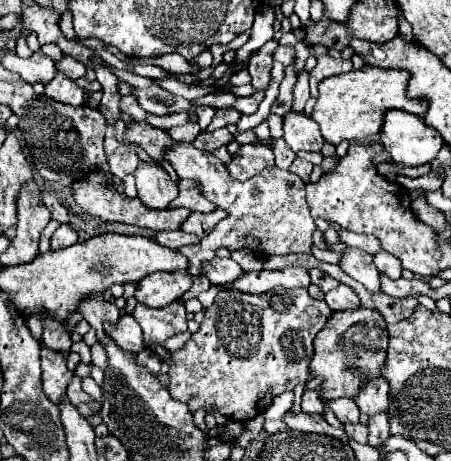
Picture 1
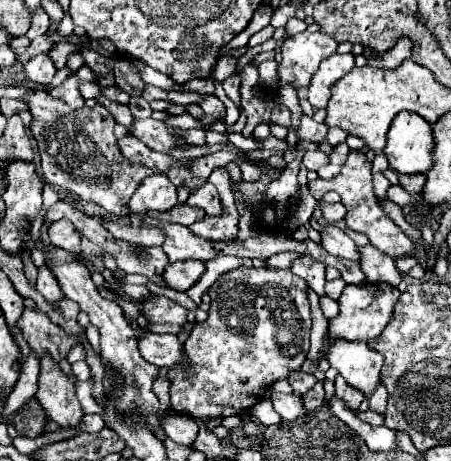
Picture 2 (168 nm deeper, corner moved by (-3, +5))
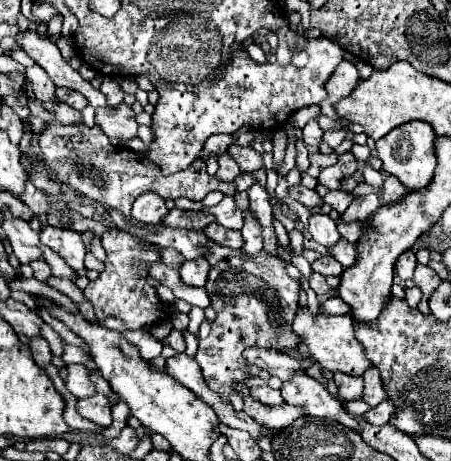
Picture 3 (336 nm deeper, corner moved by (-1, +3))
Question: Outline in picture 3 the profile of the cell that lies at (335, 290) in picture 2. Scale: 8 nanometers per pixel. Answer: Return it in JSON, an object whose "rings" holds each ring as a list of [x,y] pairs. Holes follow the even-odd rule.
{"rings":[[[312,272],[312,276],[310,276],[310,288],[312,288],[318,296],[322,296],[322,294],[326,294],[326,292],[332,290],[332,288],[326,284],[326,278],[320,276],[320,274],[316,274],[316,272]]]}

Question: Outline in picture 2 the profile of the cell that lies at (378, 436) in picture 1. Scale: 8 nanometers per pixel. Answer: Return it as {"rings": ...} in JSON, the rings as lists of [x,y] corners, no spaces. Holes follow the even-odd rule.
{"rings":[[[378,384],[378,390],[370,398],[370,410],[380,412],[380,414],[386,412],[386,388],[382,384]]]}

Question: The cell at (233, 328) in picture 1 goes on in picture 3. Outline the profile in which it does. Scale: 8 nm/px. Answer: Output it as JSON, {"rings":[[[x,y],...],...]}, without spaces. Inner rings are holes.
{"rings":[[[214,242],[206,244],[204,258],[210,262],[210,278],[206,282],[212,308],[216,310],[216,320],[212,322],[212,332],[208,338],[200,340],[196,362],[202,368],[206,384],[220,394],[222,400],[234,392],[232,382],[244,380],[246,374],[268,378],[266,370],[246,364],[242,350],[246,346],[262,346],[272,350],[292,348],[298,344],[292,336],[292,316],[296,316],[300,284],[288,276],[286,264],[280,256],[262,250],[258,256],[244,256],[240,250],[220,246]]]}

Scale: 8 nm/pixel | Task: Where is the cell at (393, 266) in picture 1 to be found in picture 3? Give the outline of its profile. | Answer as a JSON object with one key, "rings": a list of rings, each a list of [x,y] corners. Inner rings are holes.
{"rings":[[[406,250],[406,252],[398,258],[398,262],[396,262],[396,274],[398,274],[402,280],[408,280],[408,278],[412,278],[414,268],[416,268],[416,256],[414,256],[412,250]]]}

